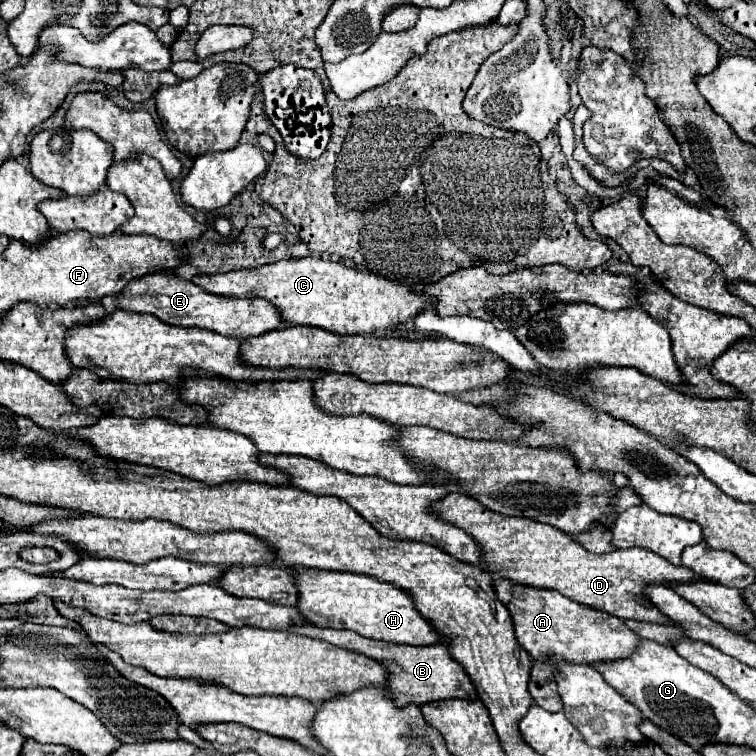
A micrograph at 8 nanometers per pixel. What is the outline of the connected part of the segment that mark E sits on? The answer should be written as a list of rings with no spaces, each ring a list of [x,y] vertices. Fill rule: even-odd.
[[[152,273],[144,275],[142,279],[134,279],[126,285],[126,289],[120,293],[120,299],[116,305],[124,311],[134,311],[134,313],[150,313],[156,315],[160,321],[168,325],[178,325],[178,327],[202,327],[216,331],[220,335],[230,335],[238,339],[248,339],[256,335],[264,335],[268,331],[276,331],[284,325],[284,319],[276,305],[272,305],[266,299],[256,299],[256,297],[224,297],[224,295],[214,295],[192,281],[180,279],[180,277],[168,277],[162,273]]]

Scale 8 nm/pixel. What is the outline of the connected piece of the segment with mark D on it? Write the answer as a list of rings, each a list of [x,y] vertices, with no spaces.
[[[448,493],[436,507],[442,519],[452,525],[462,527],[466,533],[476,537],[478,545],[484,549],[484,557],[488,557],[488,569],[500,573],[504,579],[540,587],[540,589],[554,589],[564,597],[570,597],[576,603],[612,613],[622,619],[634,621],[650,621],[660,625],[676,625],[670,617],[664,617],[656,605],[650,605],[646,597],[648,585],[668,585],[674,583],[688,583],[688,581],[708,581],[692,569],[684,565],[676,567],[664,561],[664,557],[642,549],[614,549],[610,553],[594,555],[592,551],[584,549],[578,541],[574,541],[568,533],[538,523],[526,517],[506,517],[500,513],[492,513],[484,505],[480,505],[474,497],[464,493]]]

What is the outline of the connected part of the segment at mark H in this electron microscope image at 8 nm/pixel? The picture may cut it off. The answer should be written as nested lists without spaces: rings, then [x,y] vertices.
[[[304,567],[292,569],[296,569],[296,585],[300,589],[296,607],[304,613],[304,617],[308,617],[310,623],[318,627],[348,629],[370,639],[408,645],[434,645],[448,641],[418,613],[412,595],[398,585],[358,573],[316,571]]]

